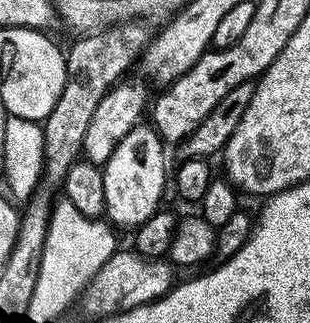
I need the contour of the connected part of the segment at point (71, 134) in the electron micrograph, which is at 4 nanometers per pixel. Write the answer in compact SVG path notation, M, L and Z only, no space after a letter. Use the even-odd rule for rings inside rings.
M135 20L100 30L96 34L87 34L77 39L78 43L69 48L67 57L67 87L56 104L55 110L44 122L47 132L46 171L44 182L48 186L61 187L68 172L83 155L84 136L88 136L88 127L92 125L92 116L100 108L100 100L132 66L133 62L143 57L147 46L152 41L152 30L147 23Z

